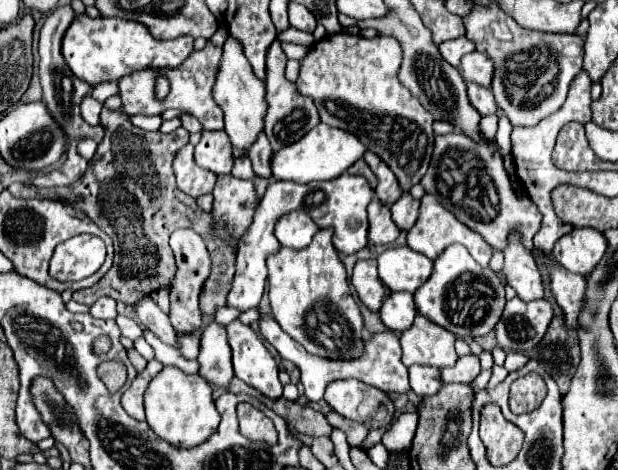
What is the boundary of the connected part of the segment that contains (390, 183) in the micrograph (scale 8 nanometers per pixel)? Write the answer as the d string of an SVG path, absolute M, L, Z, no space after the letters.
M366 152L364 154L364 160L366 164L370 166L370 170L376 174L378 178L378 186L376 186L376 196L392 206L400 196L402 196L402 190L400 190L400 184L394 176L394 172L388 168L388 164L384 164L384 160L380 160L380 156L376 156L374 152Z

